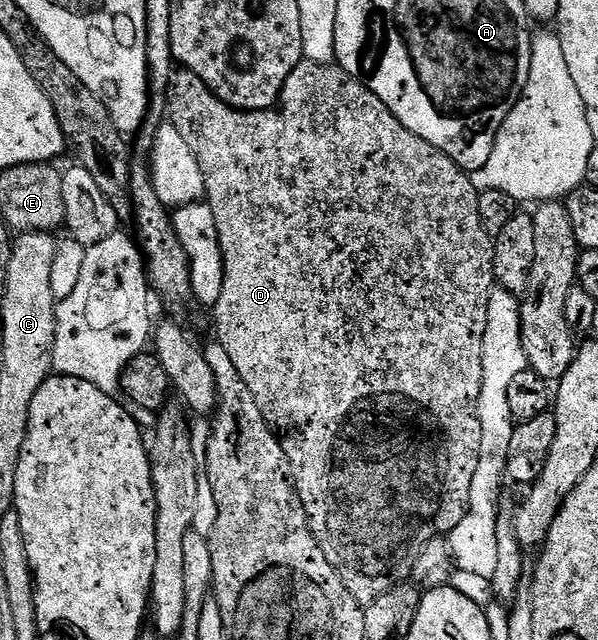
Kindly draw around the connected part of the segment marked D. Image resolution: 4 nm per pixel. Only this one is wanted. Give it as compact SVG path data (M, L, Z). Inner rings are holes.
M303 62L287 78L283 95L279 100L279 107L276 110L263 112L247 112L239 108L232 108L224 104L219 97L214 96L213 91L206 86L203 78L184 70L174 71L173 79L169 82L167 93L167 120L183 134L187 146L199 158L199 166L205 175L205 194L209 209L215 214L215 222L221 239L223 250L223 294L219 294L219 302L211 310L213 324L217 327L216 343L227 350L231 357L231 363L235 370L239 370L239 378L247 382L247 390L255 394L255 406L263 414L263 418L269 423L270 428L280 433L279 439L283 450L289 459L289 466L294 484L297 485L297 493L301 499L301 505L305 507L305 513L309 519L309 529L313 532L317 544L323 550L327 562L339 574L343 586L353 595L362 606L375 602L387 590L391 590L396 584L406 583L413 575L415 558L419 558L419 550L427 546L437 536L448 537L455 530L459 522L462 522L469 510L469 499L471 498L471 480L475 475L475 468L480 458L480 426L479 426L479 394L483 390L483 334L487 334L487 306L495 287L493 279L493 241L494 237L483 230L483 218L479 218L479 193L473 185L470 173L459 167L447 154L443 154L431 142L419 138L419 134L411 134L391 110L387 110L384 102L370 90L366 84L349 76L336 63L332 64L310 64Z

